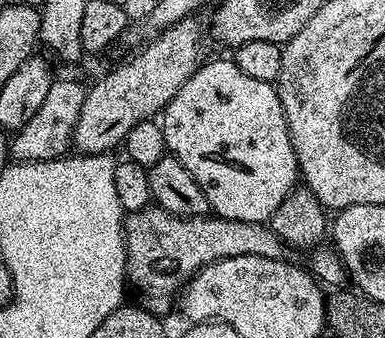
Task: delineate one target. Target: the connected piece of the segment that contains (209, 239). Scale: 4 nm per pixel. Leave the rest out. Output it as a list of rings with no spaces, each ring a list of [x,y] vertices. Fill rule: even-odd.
[[[158,207],[126,214],[123,238],[127,244],[127,284],[135,292],[138,308],[164,315],[176,308],[177,294],[187,282],[209,263],[233,259],[237,255],[257,255],[280,259],[285,246],[270,224],[245,223],[214,215],[178,217]],[[176,292],[176,293],[175,293]]]

